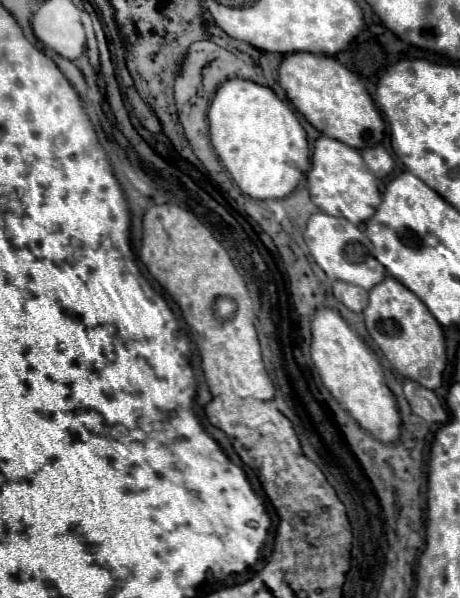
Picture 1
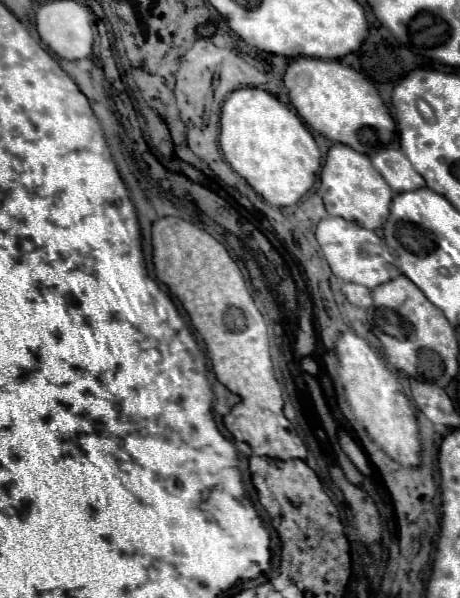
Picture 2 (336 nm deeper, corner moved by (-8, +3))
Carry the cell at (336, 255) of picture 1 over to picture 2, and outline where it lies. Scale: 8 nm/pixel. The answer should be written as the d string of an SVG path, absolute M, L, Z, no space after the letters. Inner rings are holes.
M329 216L317 224L315 236L317 236L317 242L319 242L319 246L325 254L325 260L329 262L333 274L337 278L341 278L343 282L361 284L361 286L367 286L369 290L373 290L375 286L385 284L401 274L399 268L395 266L393 258L389 258L389 254L387 254L385 240L379 238L375 232L361 228L355 222Z

